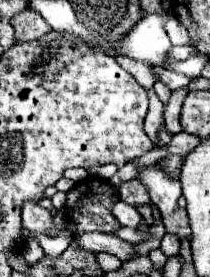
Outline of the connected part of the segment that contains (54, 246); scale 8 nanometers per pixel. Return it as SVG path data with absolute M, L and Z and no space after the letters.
M62 232L58 238L48 238L48 236L44 236L44 234L34 234L36 238L38 238L38 242L40 242L40 246L44 248L44 252L46 252L46 256L50 256L52 260L56 260L64 250L66 250L66 246L70 244L70 232Z

